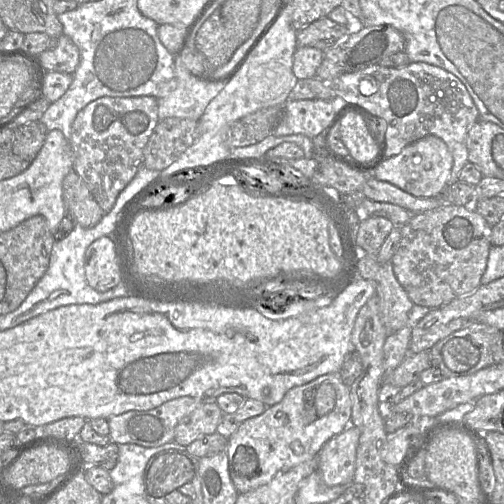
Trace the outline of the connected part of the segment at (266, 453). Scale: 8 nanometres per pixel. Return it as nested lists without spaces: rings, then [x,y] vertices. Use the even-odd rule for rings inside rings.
[[[339,373],[325,374],[291,388],[279,403],[268,406],[261,415],[240,423],[237,430],[228,438],[229,474],[236,490],[238,493],[252,491],[269,483],[279,473],[316,457],[324,444],[350,425],[351,417],[351,388],[342,382]],[[322,383],[330,383],[334,387],[335,407],[328,414],[306,423],[305,393],[312,388],[318,388]]]

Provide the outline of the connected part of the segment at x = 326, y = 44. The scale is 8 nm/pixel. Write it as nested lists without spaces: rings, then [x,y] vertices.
[[[323,17],[297,32],[297,48],[313,47],[325,52],[343,42],[350,34],[345,25]]]

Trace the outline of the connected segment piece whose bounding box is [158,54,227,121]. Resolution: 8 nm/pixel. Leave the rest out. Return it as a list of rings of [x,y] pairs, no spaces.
[[[179,54],[175,55],[175,73],[179,86],[158,99],[159,120],[176,117],[198,121],[208,104],[222,91],[227,82],[208,82],[194,76],[186,68]]]

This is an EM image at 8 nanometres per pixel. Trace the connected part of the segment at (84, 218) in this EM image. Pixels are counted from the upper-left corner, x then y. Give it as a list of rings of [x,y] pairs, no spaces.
[[[71,170],[62,182],[66,212],[71,213],[77,224],[84,228],[95,226],[104,215],[86,183]]]

